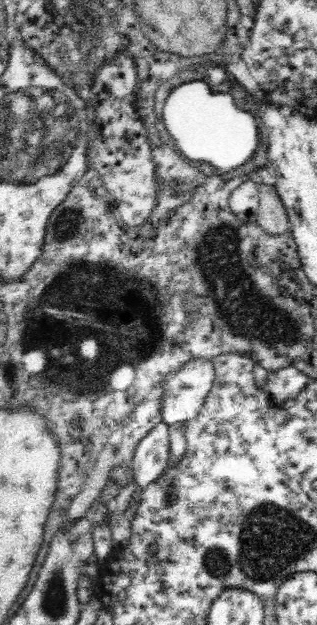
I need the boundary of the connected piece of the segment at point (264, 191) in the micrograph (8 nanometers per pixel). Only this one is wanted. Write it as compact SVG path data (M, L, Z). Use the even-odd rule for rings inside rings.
M259 183L259 209L256 223L272 237L287 235L291 231L287 212L274 186L269 187Z

